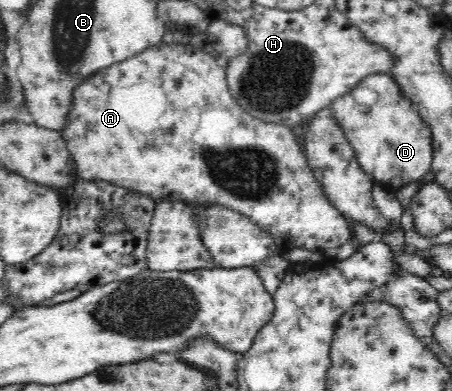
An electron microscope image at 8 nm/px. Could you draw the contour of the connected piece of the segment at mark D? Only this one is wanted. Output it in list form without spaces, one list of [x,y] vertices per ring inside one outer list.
[[[389,73],[371,74],[365,76],[358,84],[358,88],[370,88],[378,93],[377,101],[373,104],[359,104],[354,96],[347,92],[334,100],[329,106],[333,117],[344,131],[348,142],[354,149],[361,169],[373,179],[374,183],[381,184],[388,191],[397,192],[404,185],[417,182],[431,171],[433,161],[433,136],[430,127],[424,124],[421,116],[413,107],[411,100],[403,95],[396,80]]]

